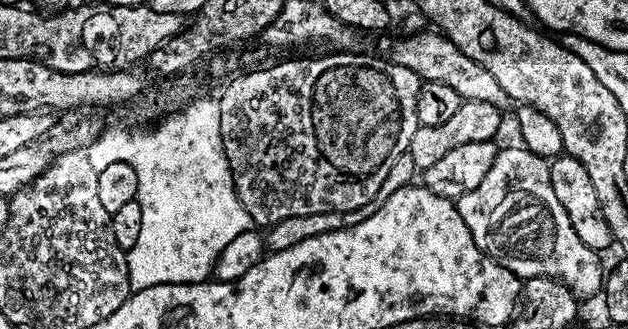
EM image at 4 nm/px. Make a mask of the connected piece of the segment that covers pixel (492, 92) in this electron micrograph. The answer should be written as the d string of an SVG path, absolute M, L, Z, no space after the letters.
M440 33L425 34L406 34L404 36L406 39L399 40L390 51L387 51L388 58L411 69L426 83L439 81L439 85L451 85L451 89L455 89L455 93L459 93L462 100L487 101L499 108L506 106L507 97L503 93L503 88L499 86L499 81L495 81L495 77L491 77L491 73L487 73L487 69L483 69L483 65L479 65L479 61L471 61L471 57L467 57L467 53L460 51L444 35Z

